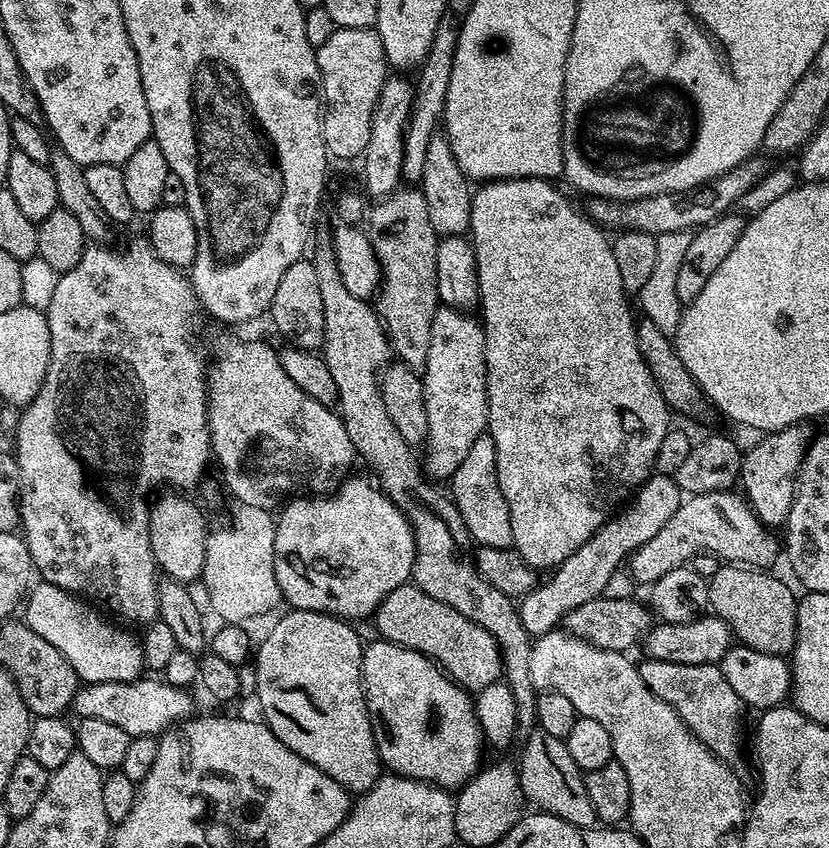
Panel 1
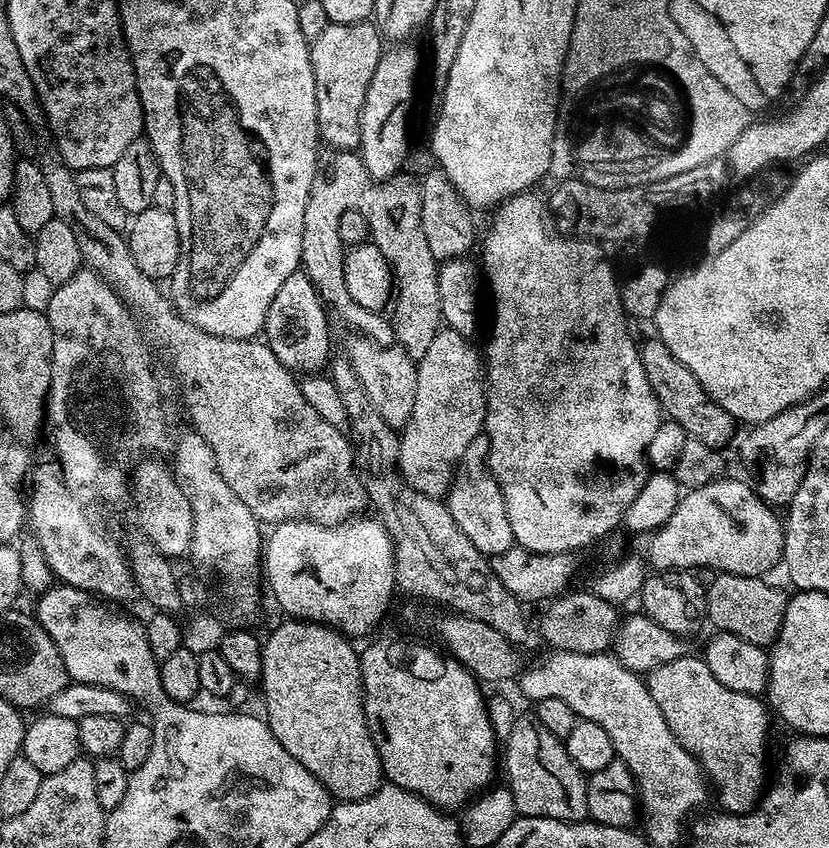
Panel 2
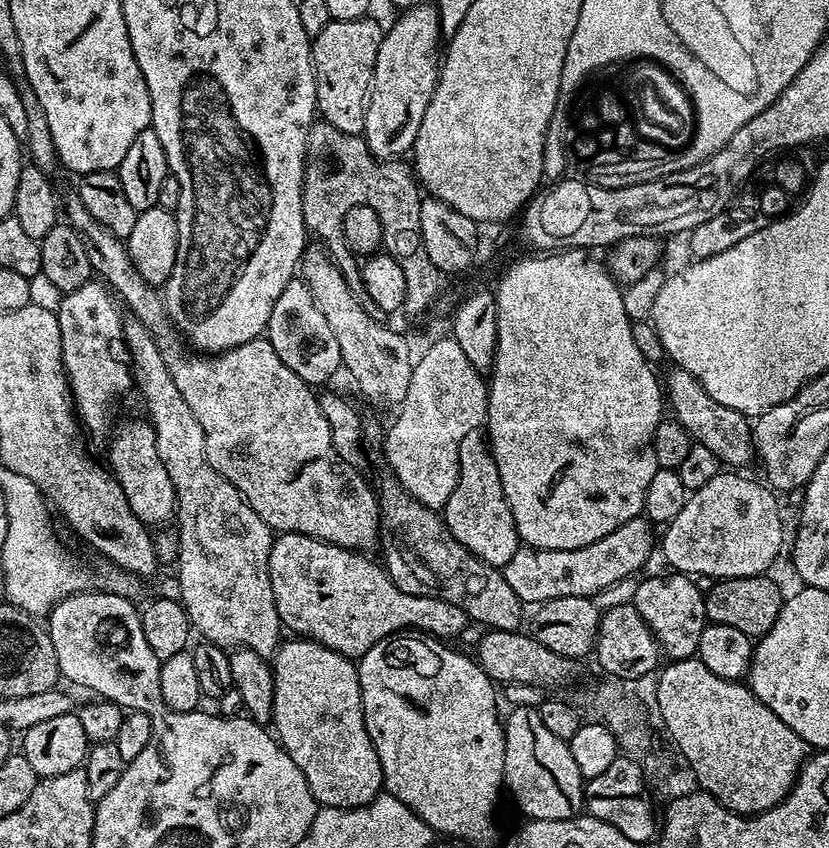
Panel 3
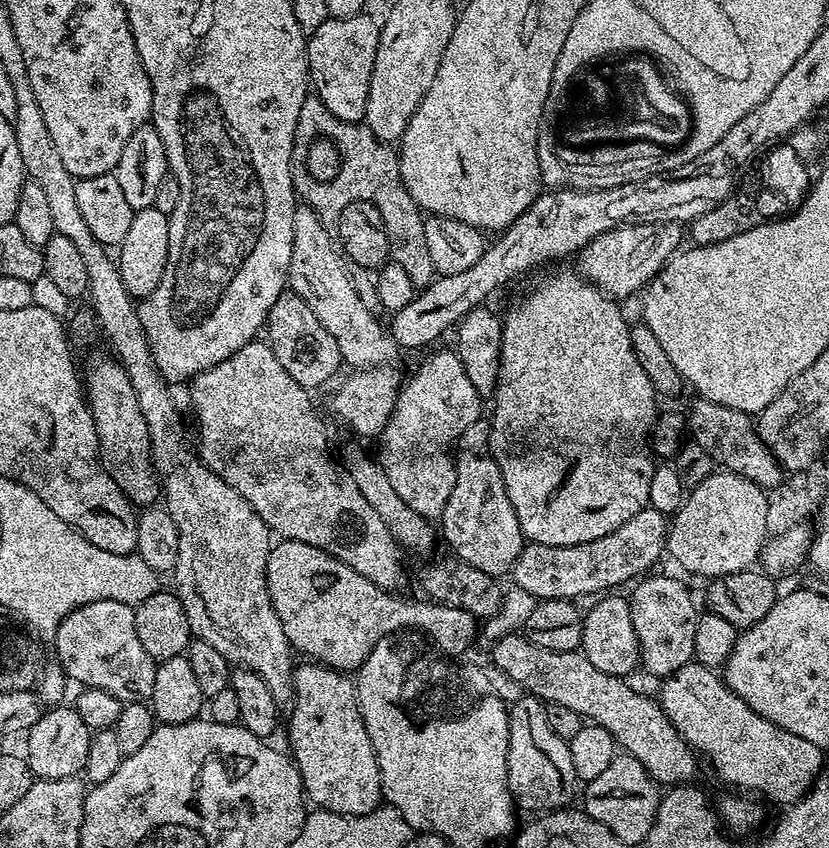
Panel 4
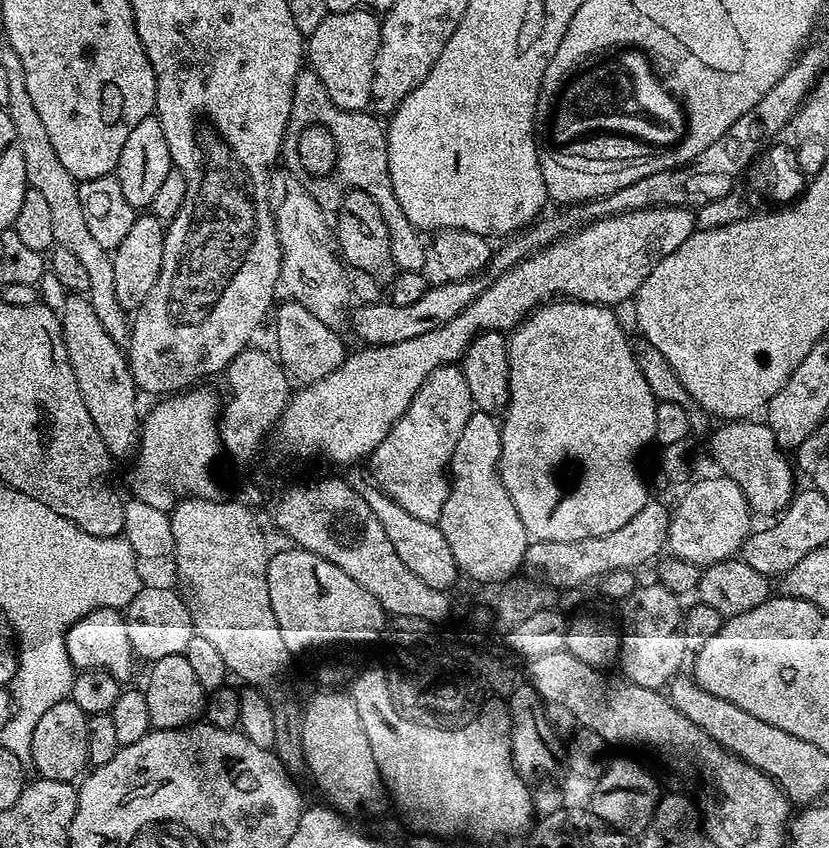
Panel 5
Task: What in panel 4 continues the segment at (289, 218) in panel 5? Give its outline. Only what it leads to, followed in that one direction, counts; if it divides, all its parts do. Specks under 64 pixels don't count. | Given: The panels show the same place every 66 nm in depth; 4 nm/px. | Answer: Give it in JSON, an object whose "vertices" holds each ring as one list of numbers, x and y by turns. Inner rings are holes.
{"vertices":[[297,207,294,214,294,242,290,250,290,270,288,271,287,287,294,294,298,294,298,298,302,298,302,302,306,302,306,306,310,306,310,310,314,310,318,322,322,322,322,326,326,326,326,331,334,337,334,342,338,342,341,361,347,367,349,364,349,369,359,370,391,365,396,352,398,353,396,339,392,337,391,331,385,325,384,328,380,325,379,318,364,305,359,290,352,285,352,280,348,277,349,265,342,255,333,233,331,236,328,232,331,232,329,225,320,221,320,215,312,207]]}

